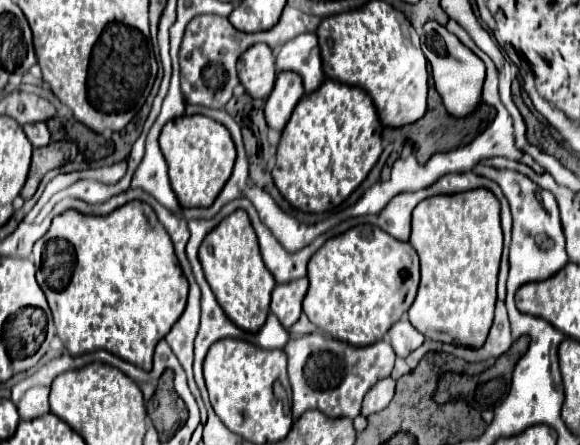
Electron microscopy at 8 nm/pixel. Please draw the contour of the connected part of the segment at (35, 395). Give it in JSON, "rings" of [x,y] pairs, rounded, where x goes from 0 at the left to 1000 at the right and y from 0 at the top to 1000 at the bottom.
{"rings":[[[57,870],[50,874],[36,901],[29,906],[33,919],[33,937],[36,946],[50,946],[60,937],[71,937],[78,928],[84,928],[84,870]]]}

